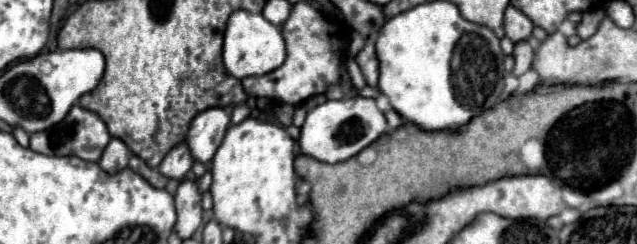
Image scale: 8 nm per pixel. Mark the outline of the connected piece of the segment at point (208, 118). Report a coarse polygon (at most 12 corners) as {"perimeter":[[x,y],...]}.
{"perimeter":[[214,107],[192,119],[186,145],[208,163],[220,147],[230,115]]}

